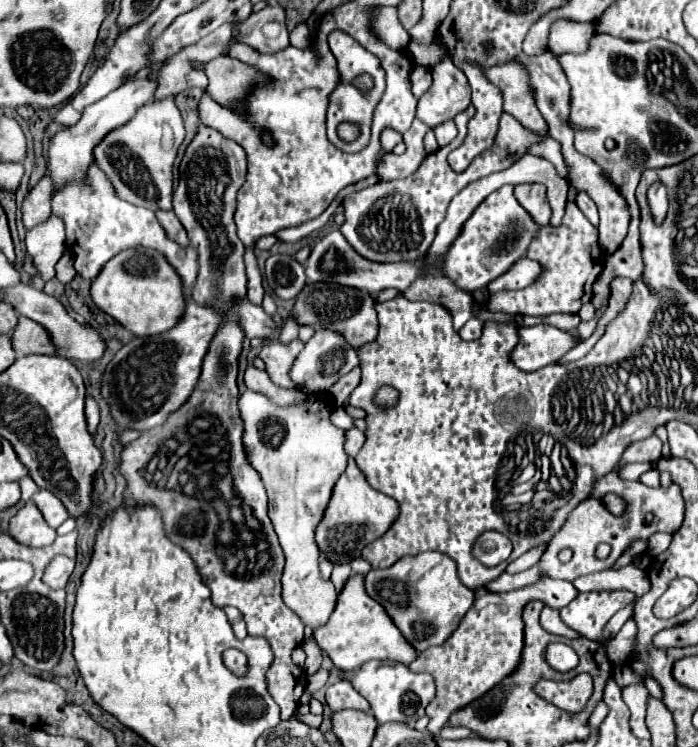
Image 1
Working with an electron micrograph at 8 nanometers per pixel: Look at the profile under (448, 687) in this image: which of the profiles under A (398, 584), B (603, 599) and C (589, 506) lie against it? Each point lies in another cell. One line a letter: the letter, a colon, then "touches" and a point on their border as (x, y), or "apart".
A: touches (456, 629)
B: touches (569, 602)
C: touches (528, 585)

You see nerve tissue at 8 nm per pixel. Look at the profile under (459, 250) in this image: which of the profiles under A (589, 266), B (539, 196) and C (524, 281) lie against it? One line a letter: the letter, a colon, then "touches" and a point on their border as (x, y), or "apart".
A: touches (532, 241)
B: touches (524, 207)
C: touches (506, 271)

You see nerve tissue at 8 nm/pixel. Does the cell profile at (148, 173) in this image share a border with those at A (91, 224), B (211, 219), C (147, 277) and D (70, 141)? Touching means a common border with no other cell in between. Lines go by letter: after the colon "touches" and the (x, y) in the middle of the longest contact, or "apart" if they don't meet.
A: touches (116, 193)
B: touches (172, 199)
C: apart
D: touches (116, 127)

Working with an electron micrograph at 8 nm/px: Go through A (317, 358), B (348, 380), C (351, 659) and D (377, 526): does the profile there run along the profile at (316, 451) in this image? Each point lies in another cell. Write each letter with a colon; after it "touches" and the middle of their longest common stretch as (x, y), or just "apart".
A: touches (315, 391)
B: touches (332, 396)
C: touches (330, 613)
D: touches (326, 506)

